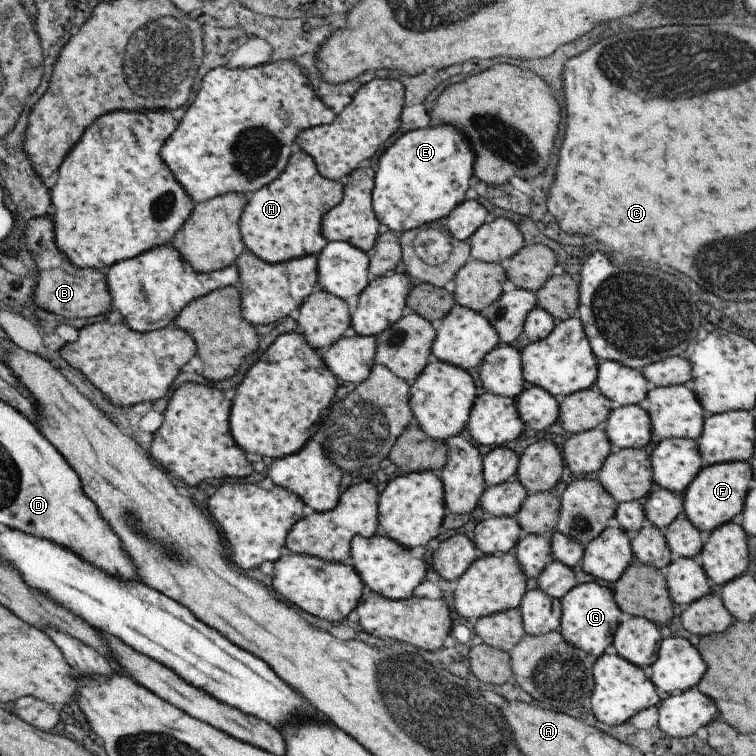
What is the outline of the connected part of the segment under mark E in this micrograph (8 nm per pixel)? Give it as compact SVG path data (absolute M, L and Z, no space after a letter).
M450 125L412 130L390 144L375 168L375 184L371 204L376 219L391 232L400 235L424 224L439 224L448 214L464 201L464 195L474 182L474 154L464 136Z

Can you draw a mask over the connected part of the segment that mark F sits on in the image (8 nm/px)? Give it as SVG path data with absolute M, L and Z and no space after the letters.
M750 461L705 465L690 482L684 494L681 494L685 518L700 533L711 534L717 527L729 522L733 516L744 512L745 497L749 492L748 484L751 480Z

